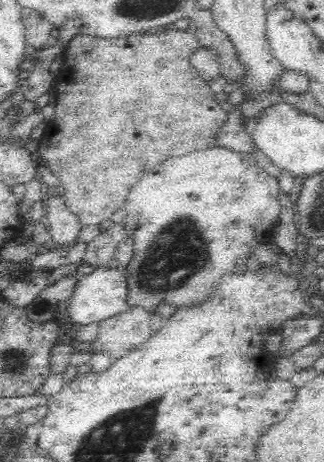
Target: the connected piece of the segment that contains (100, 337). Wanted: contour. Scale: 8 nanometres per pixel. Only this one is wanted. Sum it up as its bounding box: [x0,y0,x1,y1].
[91,307,154,358]

